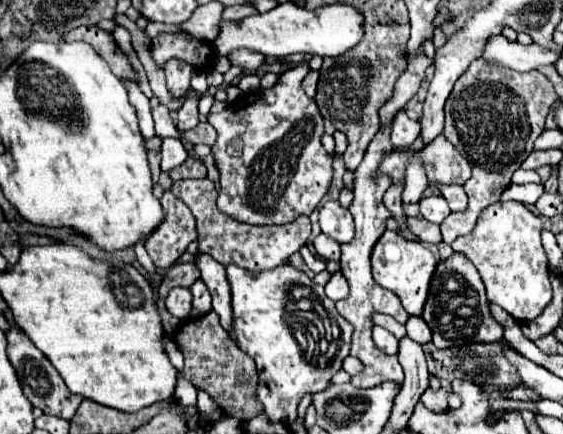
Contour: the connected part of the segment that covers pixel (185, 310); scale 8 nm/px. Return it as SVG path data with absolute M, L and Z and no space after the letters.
M175 288L175 290L171 290L169 292L169 296L165 298L165 306L167 306L167 310L175 316L175 318L179 318L179 320L183 320L185 316L189 316L191 314L191 292L189 292L189 288Z

